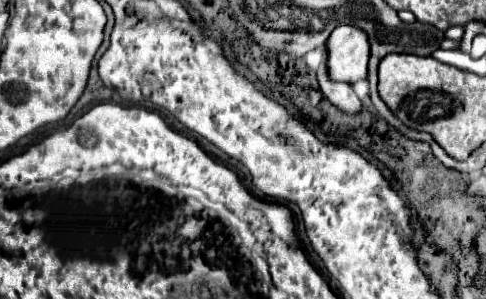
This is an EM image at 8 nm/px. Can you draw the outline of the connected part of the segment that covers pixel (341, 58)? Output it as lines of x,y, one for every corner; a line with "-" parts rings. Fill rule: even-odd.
338,25
326,41
328,73
332,81
356,83
368,73
370,43
354,25

